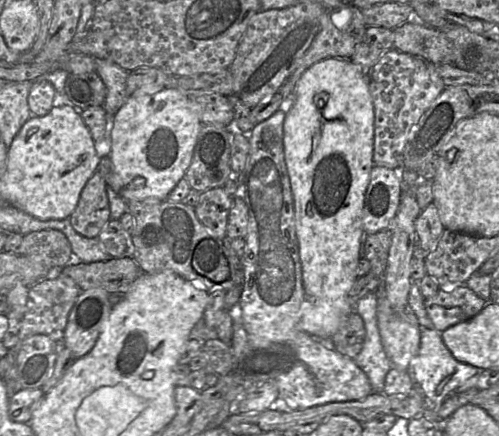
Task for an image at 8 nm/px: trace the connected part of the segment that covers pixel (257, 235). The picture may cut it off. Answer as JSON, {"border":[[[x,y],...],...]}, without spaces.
{"border":[[[279,109],[268,119],[256,124],[247,135],[249,152],[245,169],[242,172],[242,182],[234,197],[242,197],[248,209],[246,245],[242,259],[244,286],[239,300],[244,328],[249,340],[250,338],[259,338],[273,343],[286,343],[295,351],[294,365],[287,372],[279,375],[275,382],[279,390],[279,397],[283,399],[286,406],[290,410],[297,410],[331,402],[360,400],[373,392],[383,393],[385,377],[395,365],[386,355],[381,342],[378,330],[376,292],[364,295],[358,300],[355,307],[355,311],[364,322],[365,339],[361,351],[354,359],[339,353],[334,348],[331,339],[318,339],[301,329],[305,291],[295,229],[294,199],[284,154],[285,117],[286,114]]]}

